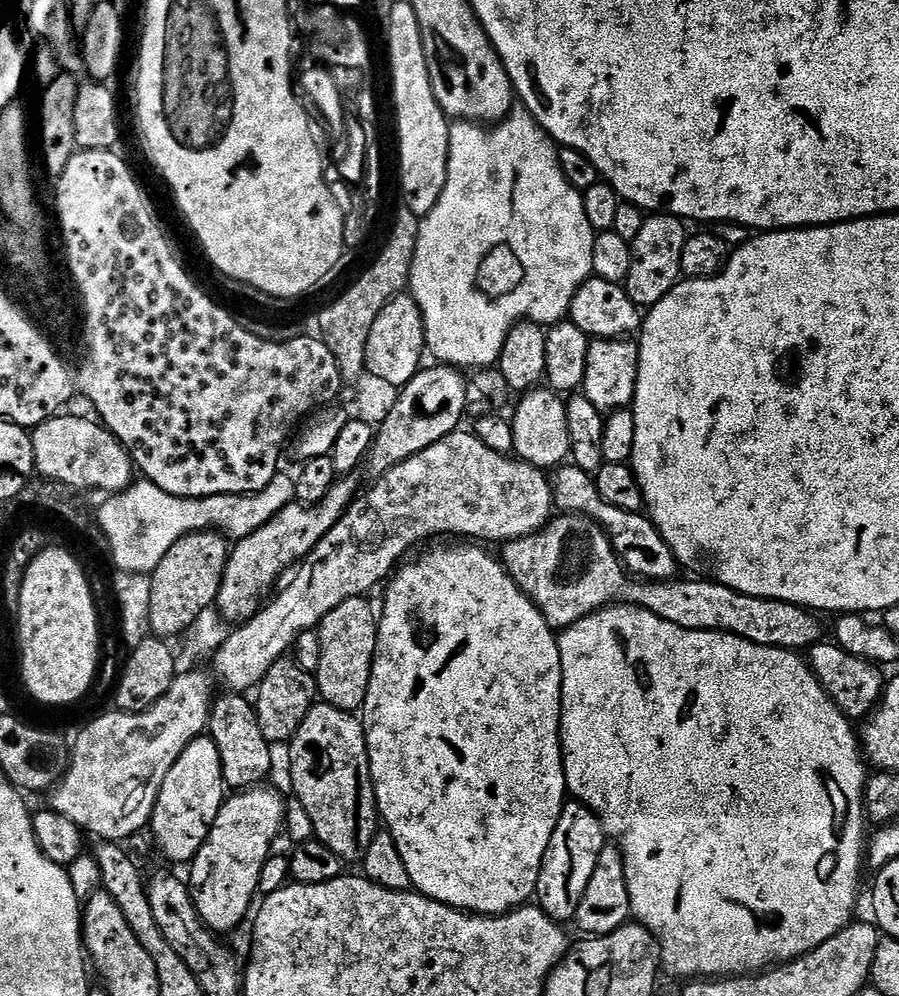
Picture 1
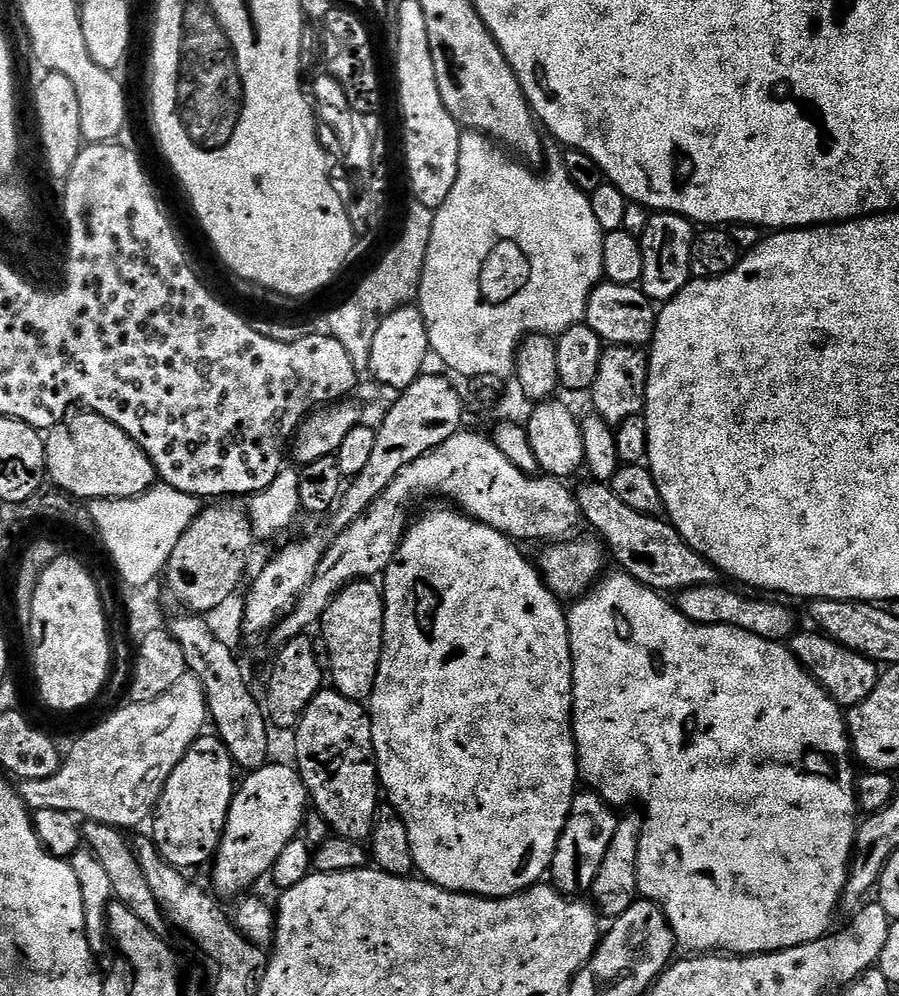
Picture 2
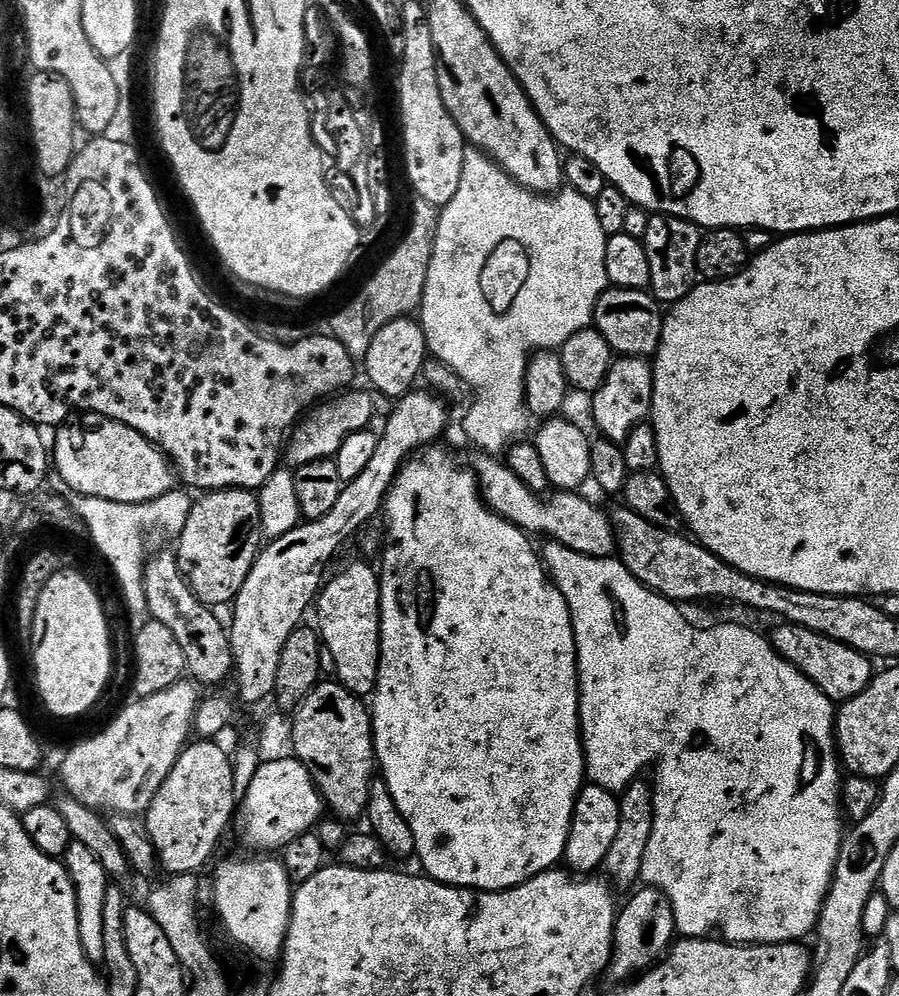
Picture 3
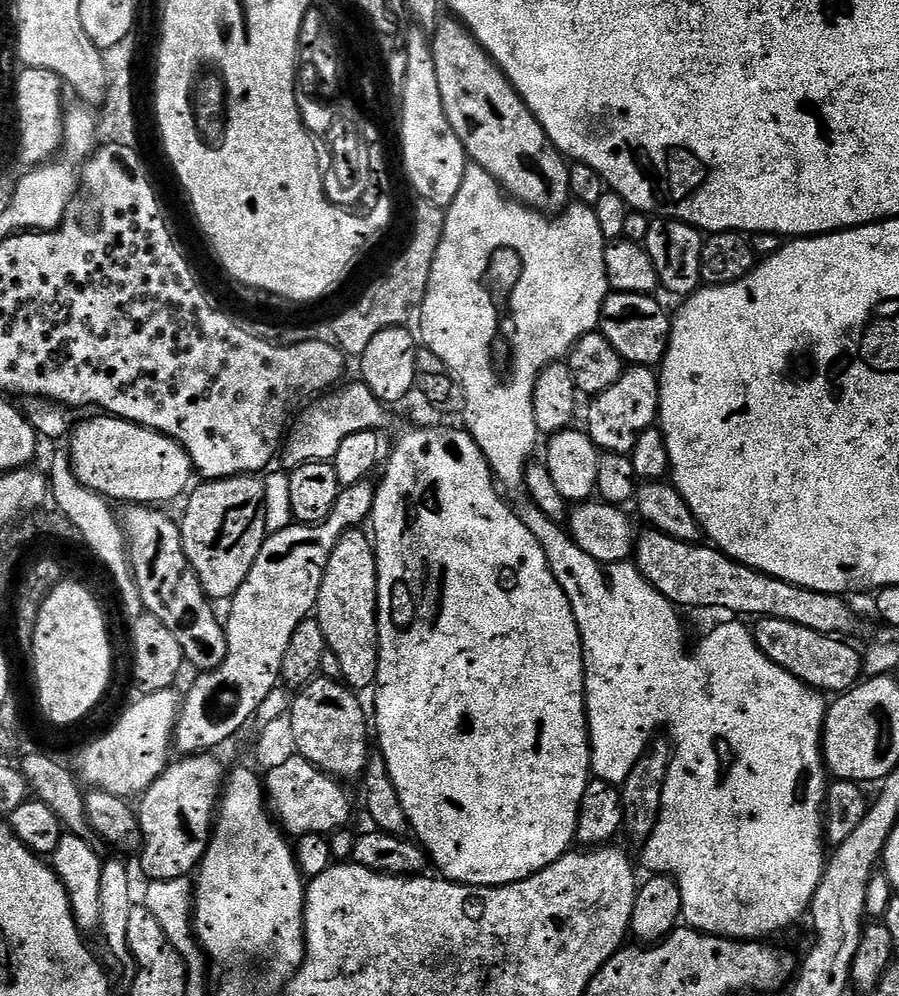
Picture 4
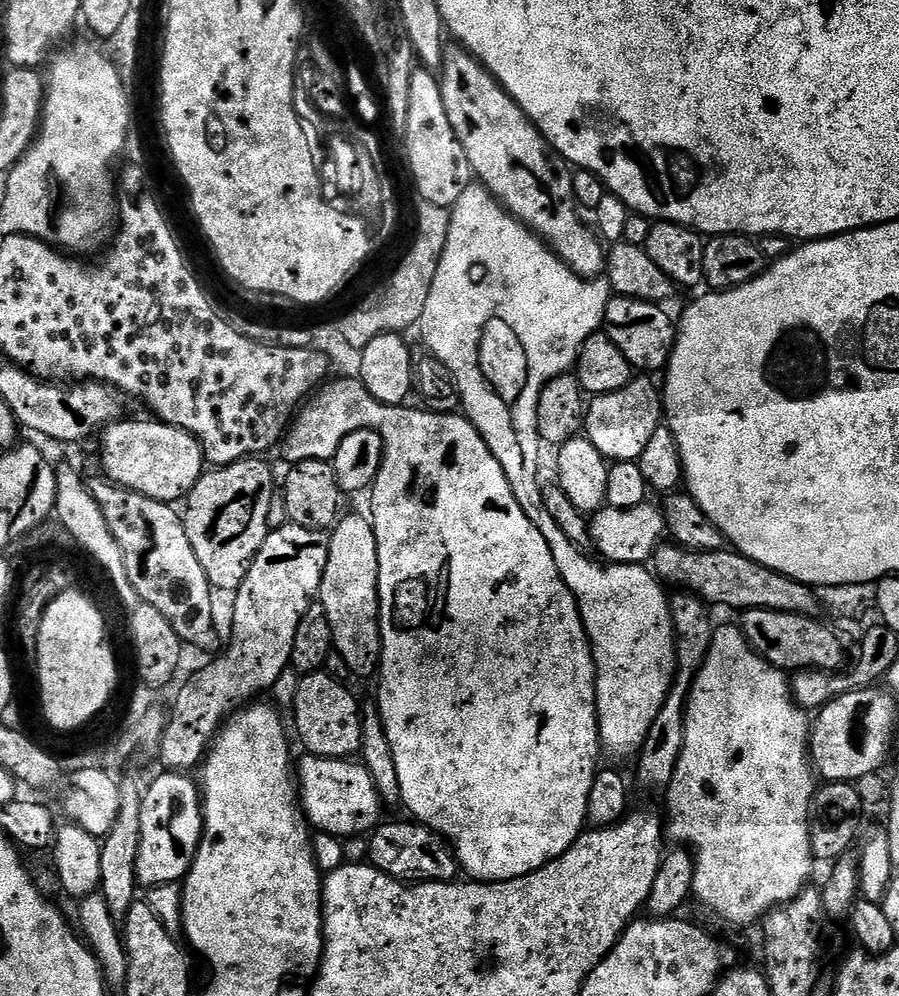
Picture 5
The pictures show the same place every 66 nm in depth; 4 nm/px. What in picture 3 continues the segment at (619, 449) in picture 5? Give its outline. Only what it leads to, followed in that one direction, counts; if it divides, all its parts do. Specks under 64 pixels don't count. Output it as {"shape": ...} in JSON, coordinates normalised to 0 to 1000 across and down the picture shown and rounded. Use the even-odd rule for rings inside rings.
{"shape":[[[690,357],[682,360],[679,376],[665,393],[657,395],[659,422],[671,441],[693,447],[705,428],[717,425],[725,416],[727,376],[724,364],[715,357]]]}

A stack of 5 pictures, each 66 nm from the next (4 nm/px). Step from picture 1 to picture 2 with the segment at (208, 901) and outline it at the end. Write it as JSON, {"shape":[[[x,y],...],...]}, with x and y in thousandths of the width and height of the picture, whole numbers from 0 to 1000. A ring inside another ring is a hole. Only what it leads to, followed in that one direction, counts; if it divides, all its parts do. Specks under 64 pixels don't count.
{"shape":[[[299,765],[290,771],[277,774],[273,778],[276,780],[271,784],[268,782],[261,792],[261,799],[250,823],[249,835],[246,837],[245,850],[241,851],[238,866],[235,868],[236,888],[249,900],[266,901],[271,898],[266,896],[274,895],[288,880],[297,881],[314,853],[317,853],[325,843],[330,842],[339,830],[338,810],[341,812],[345,807],[343,794],[338,792],[333,774],[324,766],[320,767]]]}

